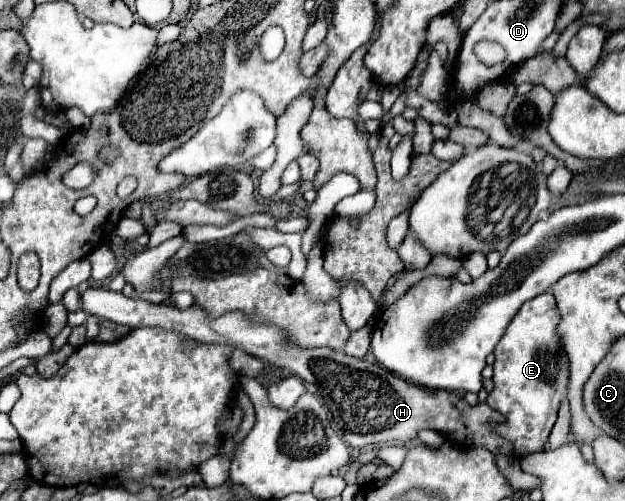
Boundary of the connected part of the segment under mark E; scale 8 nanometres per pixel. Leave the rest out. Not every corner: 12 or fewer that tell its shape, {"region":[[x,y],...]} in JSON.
{"region":[[552,292],[494,348],[496,434],[540,452],[570,382]]}

